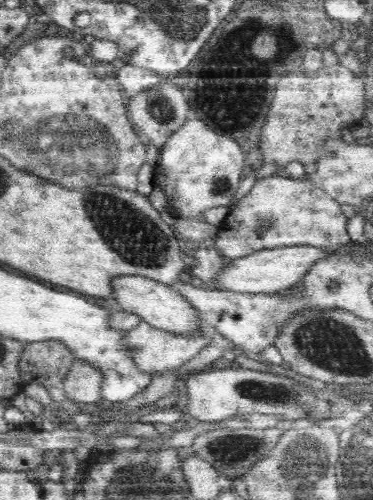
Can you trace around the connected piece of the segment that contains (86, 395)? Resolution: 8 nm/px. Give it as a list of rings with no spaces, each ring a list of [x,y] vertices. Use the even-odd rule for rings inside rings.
[[[76,361],[62,379],[61,386],[67,399],[80,403],[94,403],[100,397],[101,375],[88,363]]]

